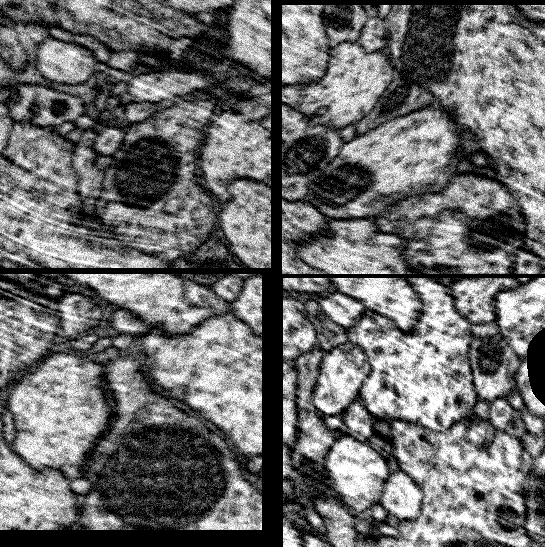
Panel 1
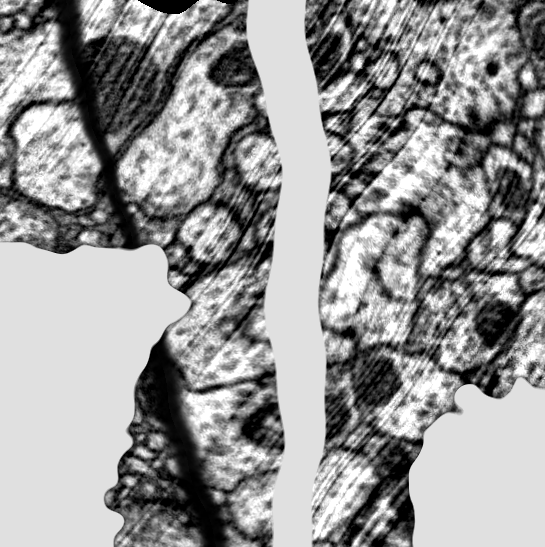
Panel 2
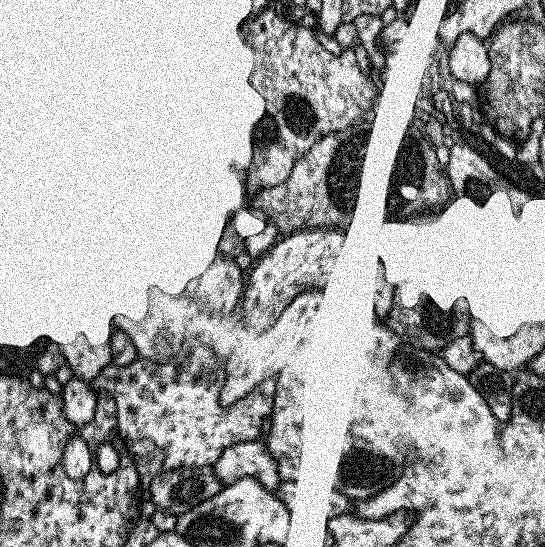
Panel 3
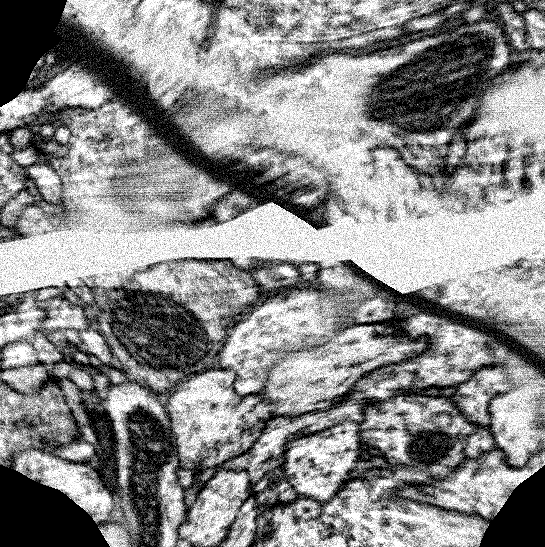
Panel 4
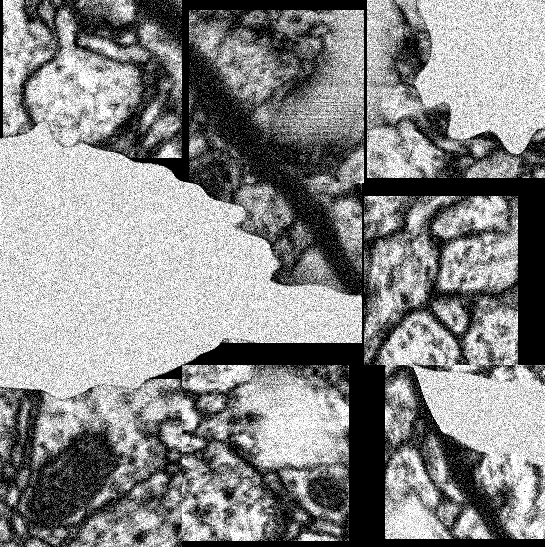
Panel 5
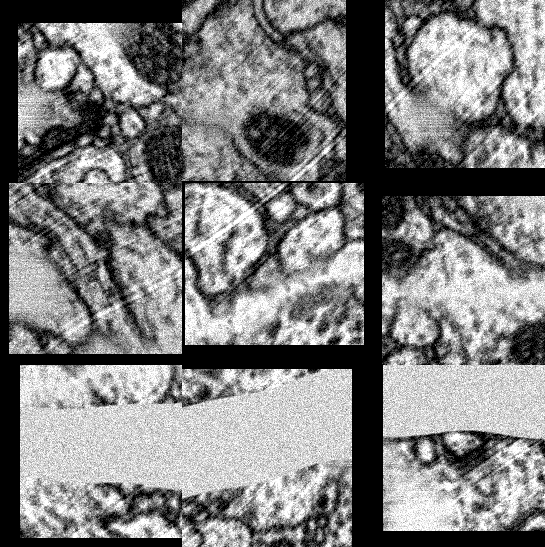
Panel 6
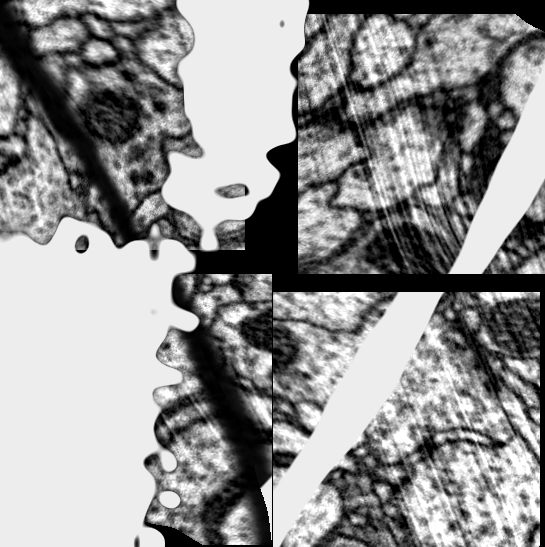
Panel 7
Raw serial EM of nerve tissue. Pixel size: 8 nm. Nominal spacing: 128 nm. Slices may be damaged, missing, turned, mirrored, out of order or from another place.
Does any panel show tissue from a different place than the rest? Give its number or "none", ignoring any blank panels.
none

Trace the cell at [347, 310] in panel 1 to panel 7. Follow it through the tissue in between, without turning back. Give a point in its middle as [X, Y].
[155, 206]

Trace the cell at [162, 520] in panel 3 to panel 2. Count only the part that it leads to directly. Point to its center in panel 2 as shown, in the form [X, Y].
[522, 144]

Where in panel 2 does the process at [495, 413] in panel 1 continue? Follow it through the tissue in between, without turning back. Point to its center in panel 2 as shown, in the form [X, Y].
[503, 130]

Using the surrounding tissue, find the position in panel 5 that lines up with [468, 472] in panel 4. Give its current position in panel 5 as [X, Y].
[468, 526]

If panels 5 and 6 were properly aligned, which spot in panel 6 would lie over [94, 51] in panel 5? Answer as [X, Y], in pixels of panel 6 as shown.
[433, 14]

